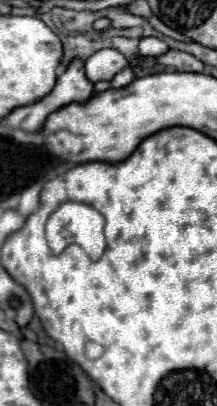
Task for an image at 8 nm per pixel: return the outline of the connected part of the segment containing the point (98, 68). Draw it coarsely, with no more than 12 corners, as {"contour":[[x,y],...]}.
{"contour":[[101,49],[85,61],[87,79],[111,81],[129,67],[125,55]]}

